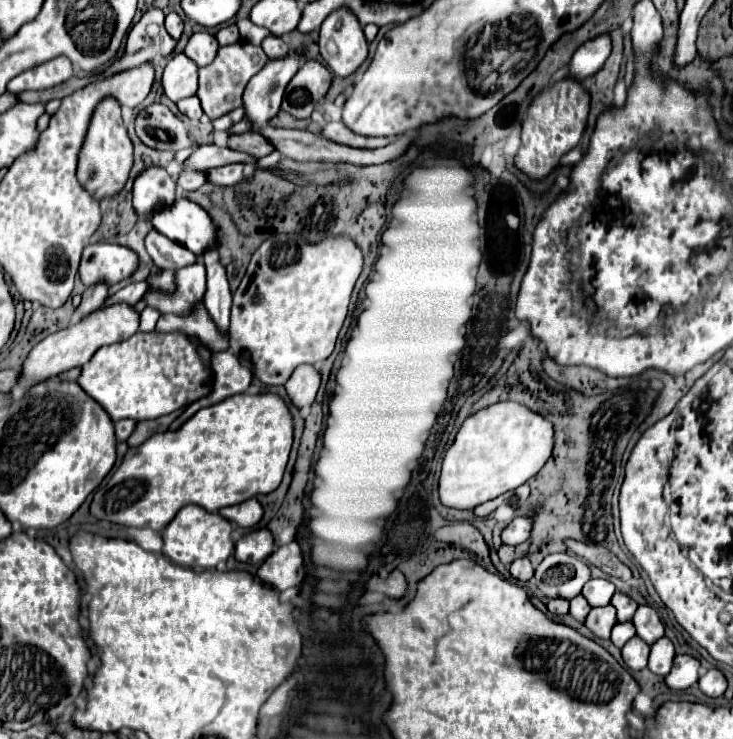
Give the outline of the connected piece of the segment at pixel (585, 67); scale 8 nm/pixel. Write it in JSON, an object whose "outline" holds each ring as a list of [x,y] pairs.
{"outline":[[[599,36],[595,40],[589,40],[585,44],[581,44],[571,62],[569,62],[569,72],[567,76],[581,82],[587,76],[593,76],[595,72],[601,70],[601,66],[605,64],[605,60],[611,54],[611,40],[609,36]]]}

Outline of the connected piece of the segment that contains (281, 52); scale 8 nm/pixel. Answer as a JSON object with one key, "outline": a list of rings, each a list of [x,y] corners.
{"outline":[[[273,34],[267,36],[267,38],[263,40],[261,48],[265,50],[265,54],[267,54],[269,58],[275,58],[275,56],[287,56],[287,52],[289,52],[289,46],[285,44],[285,40],[279,38],[279,36],[273,36]]]}

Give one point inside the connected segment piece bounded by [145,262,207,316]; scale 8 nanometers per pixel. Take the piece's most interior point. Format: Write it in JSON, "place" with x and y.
{"place":[191,285]}

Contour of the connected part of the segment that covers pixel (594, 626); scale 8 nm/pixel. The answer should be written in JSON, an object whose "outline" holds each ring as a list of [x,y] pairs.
{"outline":[[[611,604],[603,608],[593,608],[585,620],[585,626],[599,638],[609,638],[611,628],[615,624],[617,624],[617,618],[615,618],[615,608]]]}

